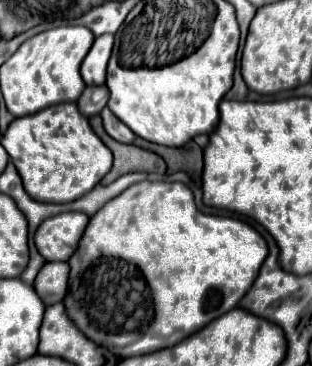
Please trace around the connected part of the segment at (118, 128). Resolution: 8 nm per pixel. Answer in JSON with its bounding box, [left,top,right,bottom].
[101,108,135,144]

